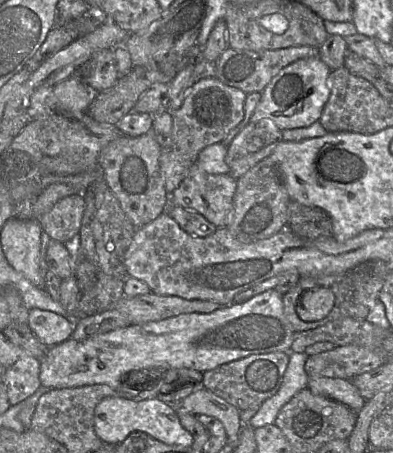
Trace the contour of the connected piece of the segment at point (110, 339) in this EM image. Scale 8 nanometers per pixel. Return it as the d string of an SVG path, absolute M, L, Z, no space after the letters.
M270 289L246 302L222 306L210 313L183 313L159 321L128 324L83 341L70 337L49 347L46 356L40 360L40 382L42 386L49 389L92 384L109 384L119 387L121 377L124 379L126 376L132 377L131 374L155 373L148 371L158 368L188 368L205 372L253 354L291 352L295 333L284 314L283 294Z

